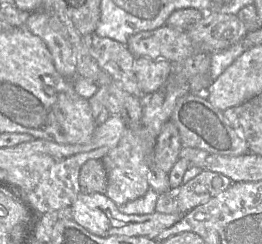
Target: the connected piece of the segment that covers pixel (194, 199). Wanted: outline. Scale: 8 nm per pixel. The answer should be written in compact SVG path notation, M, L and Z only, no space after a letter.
M203 170L193 179L158 195L155 212L186 214L225 191L233 181L225 175Z

